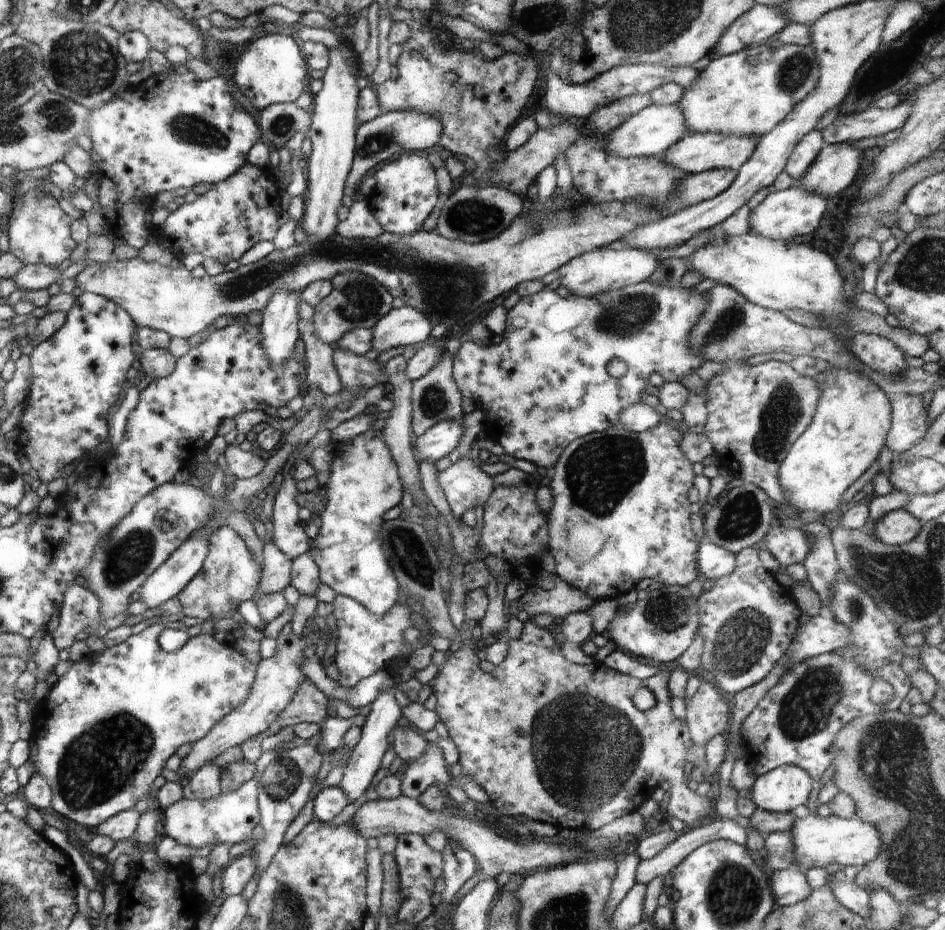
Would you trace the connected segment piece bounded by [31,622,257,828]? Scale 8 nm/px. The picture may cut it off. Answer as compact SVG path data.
M163 622L149 624L142 632L137 635L130 635L123 643L107 647L101 655L92 653L92 655L75 662L71 668L52 686L49 695L38 703L38 716L33 722L34 729L31 732L38 754L33 758L35 760L35 772L46 777L53 790L53 799L50 808L56 811L56 814L74 820L76 824L82 826L101 826L114 814L119 814L122 810L134 809L134 806L150 792L152 782L156 776L165 767L166 761L170 756L176 754L182 744L196 742L203 736L206 736L212 727L224 718L232 709L237 709L247 698L255 679L257 664L250 662L233 645L222 644L214 636L202 634L195 637L189 637L188 642L173 653L167 653L160 648L158 637L164 630Z

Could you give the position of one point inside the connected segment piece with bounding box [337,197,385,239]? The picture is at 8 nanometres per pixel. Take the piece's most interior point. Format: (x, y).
(361, 223)

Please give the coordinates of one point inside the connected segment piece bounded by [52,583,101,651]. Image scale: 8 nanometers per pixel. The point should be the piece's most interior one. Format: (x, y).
(80, 608)

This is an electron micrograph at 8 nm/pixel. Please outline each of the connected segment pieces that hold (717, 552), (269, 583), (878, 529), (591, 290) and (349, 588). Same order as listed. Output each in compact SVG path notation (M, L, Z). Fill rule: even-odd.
M702 541L697 548L697 567L702 578L716 580L729 575L736 566L735 554L729 550Z
M273 541L263 543L263 566L258 591L277 593L291 584L292 560Z
M906 509L891 510L873 524L875 538L889 545L901 545L914 538L923 523Z
M600 247L595 251L582 253L580 256L569 260L557 271L560 284L576 296L593 297L598 293L612 289L622 289L628 285L635 285L647 280L660 262L658 256L648 254L644 250L628 249L614 250Z
M374 426L349 443L336 442L332 448L333 459L328 477L321 480L320 489L325 490L326 502L319 516L320 530L315 536L316 546L308 552L318 565L320 580L338 595L352 597L375 617L383 617L396 603L399 582L381 548L379 528L384 520L400 509L404 496L403 484L389 446L379 426Z

